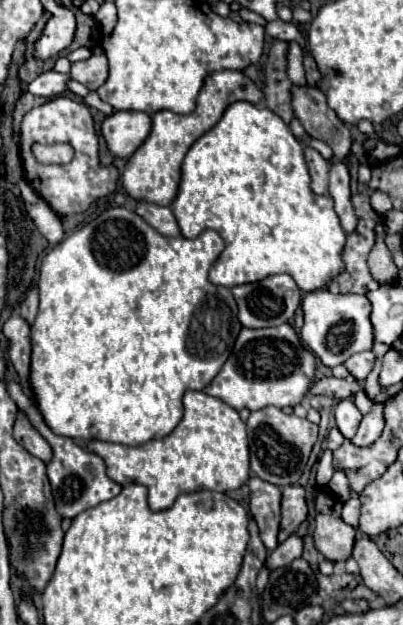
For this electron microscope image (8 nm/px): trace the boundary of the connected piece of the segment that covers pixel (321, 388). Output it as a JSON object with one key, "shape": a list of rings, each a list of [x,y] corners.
{"shape":[[[323,377],[313,385],[311,395],[329,395],[329,397],[335,397],[335,399],[345,399],[345,397],[355,395],[357,391],[363,391],[363,383],[359,383],[359,381],[349,383],[345,379]]]}

